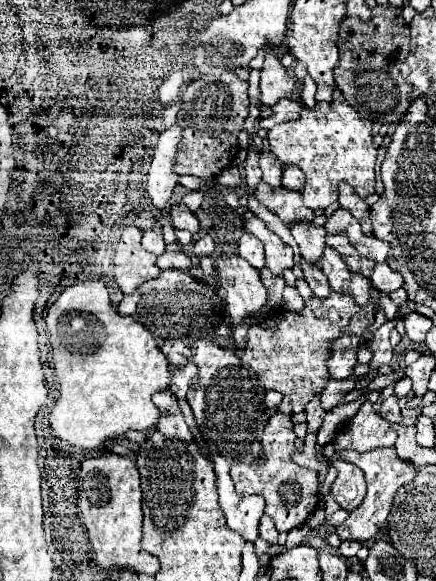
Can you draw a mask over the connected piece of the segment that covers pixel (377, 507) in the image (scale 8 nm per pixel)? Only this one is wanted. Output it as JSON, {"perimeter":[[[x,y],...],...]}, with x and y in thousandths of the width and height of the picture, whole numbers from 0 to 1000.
{"perimeter":[[[860,771],[860,775],[833,778],[833,781],[787,775],[787,778],[773,778],[773,785],[782,792],[796,792],[796,795],[823,802],[837,816],[837,826],[842,826],[842,854],[837,854],[833,867],[800,885],[800,892],[773,909],[773,919],[782,929],[828,929],[828,933],[851,929],[883,902],[911,840],[943,830],[943,823],[952,823],[952,802],[911,788],[906,771]]]}

